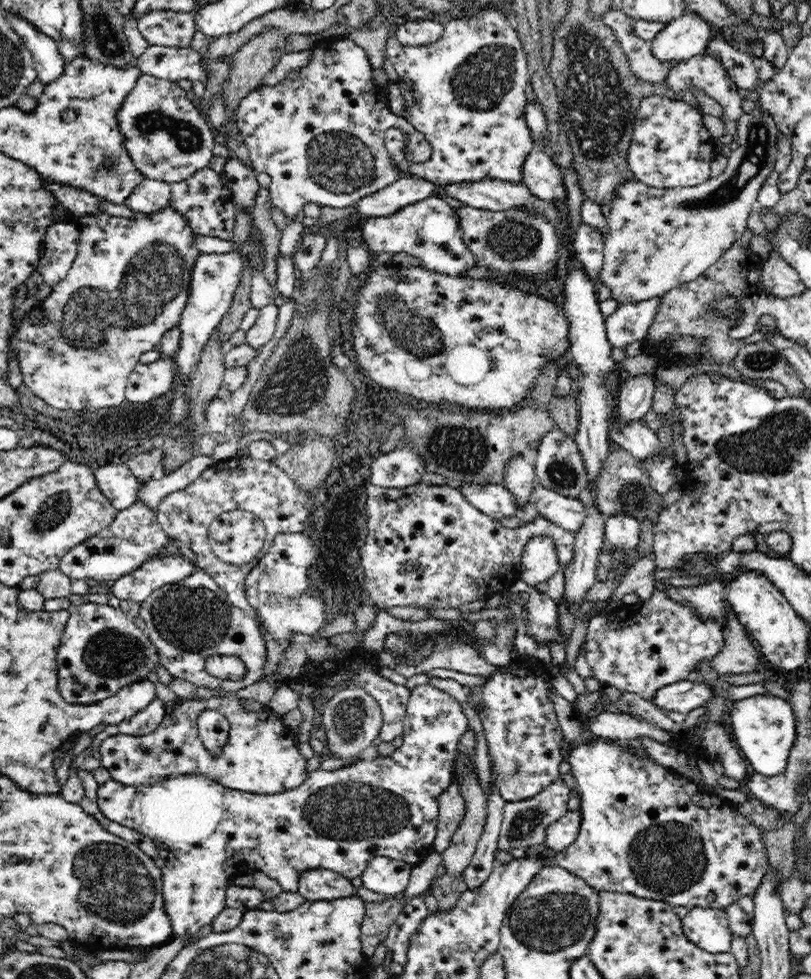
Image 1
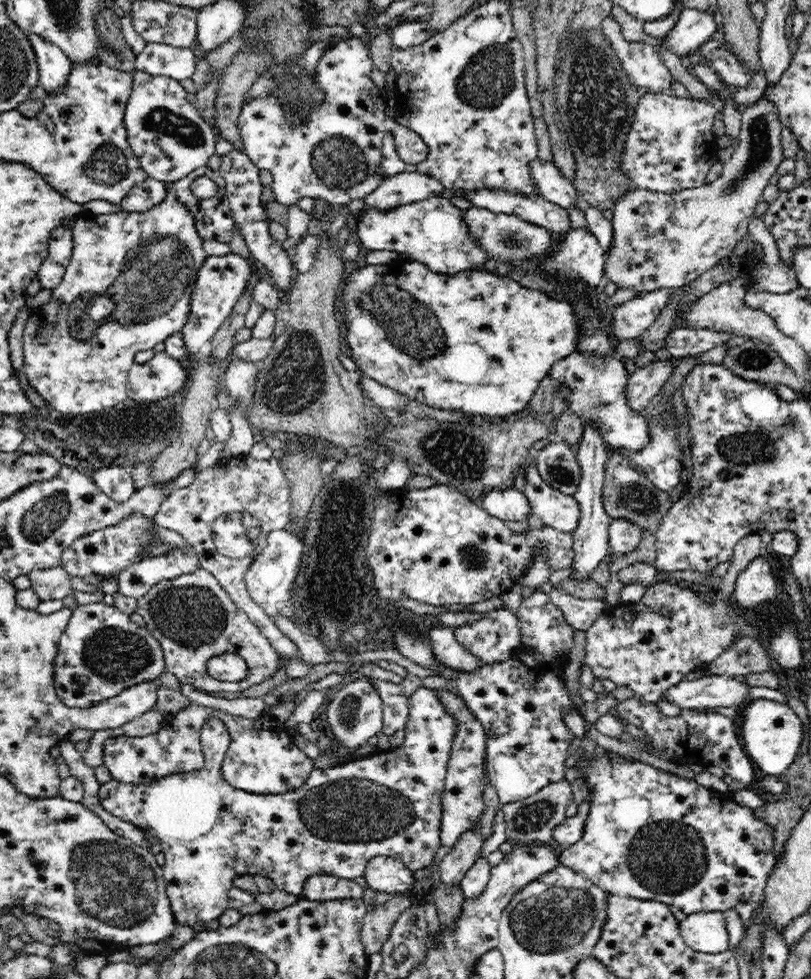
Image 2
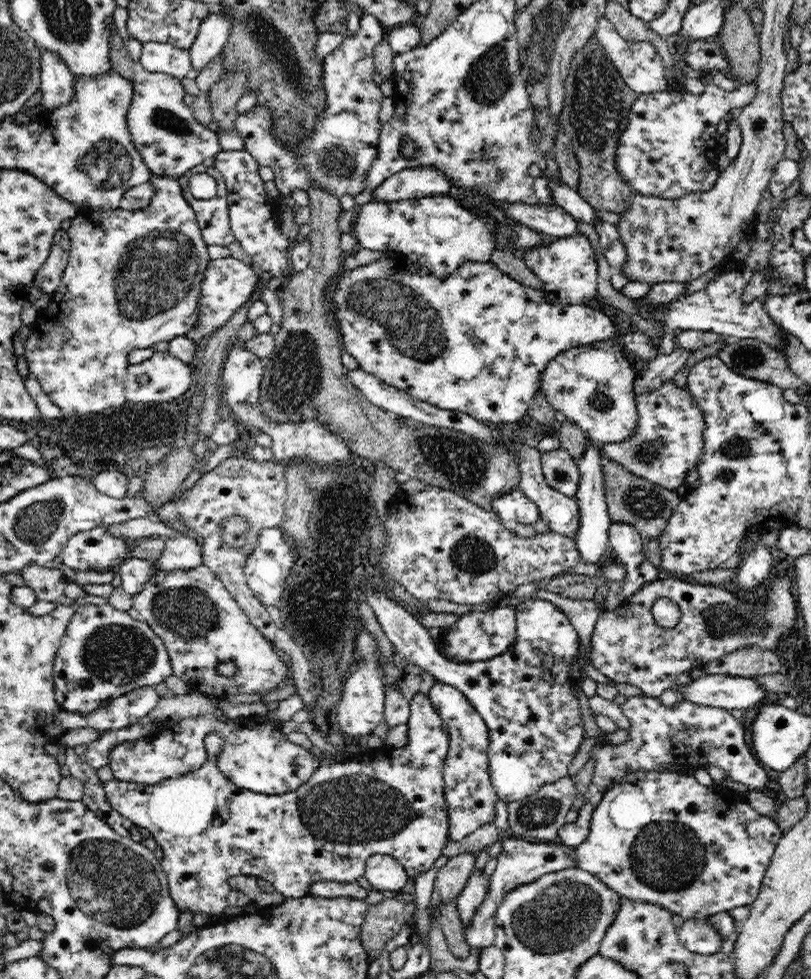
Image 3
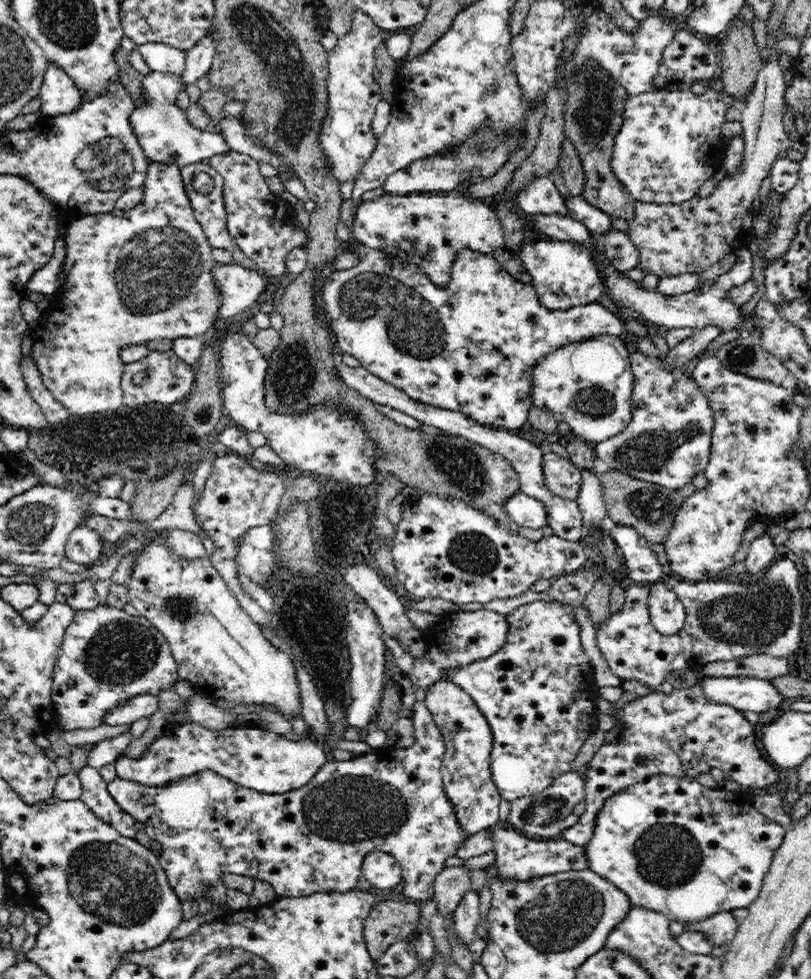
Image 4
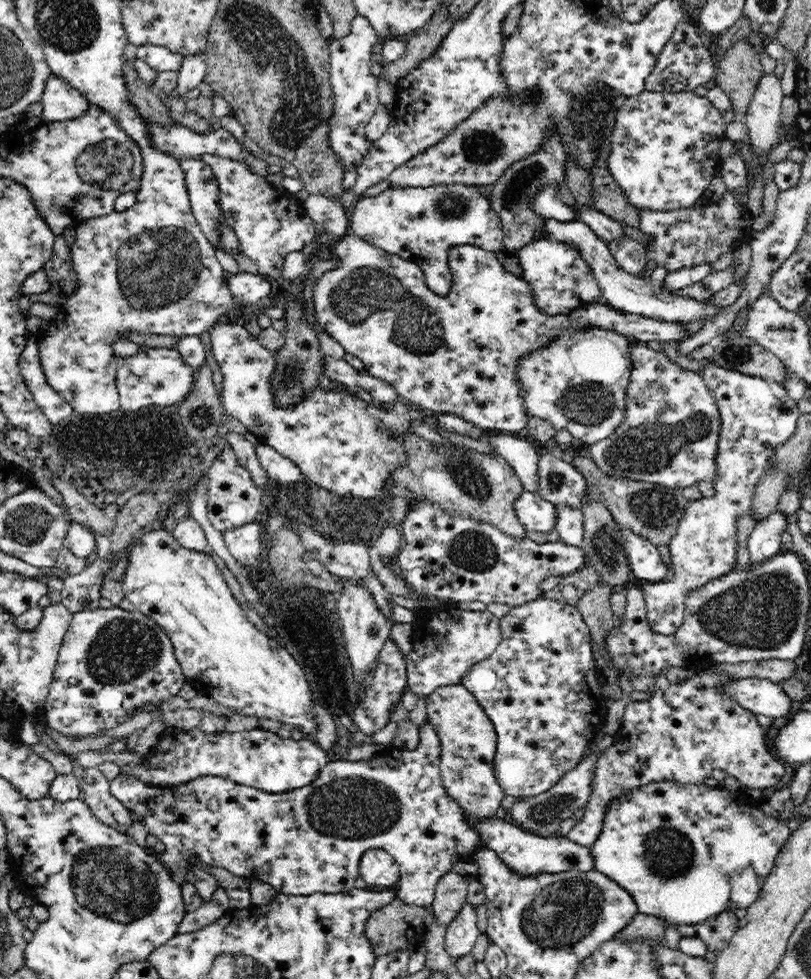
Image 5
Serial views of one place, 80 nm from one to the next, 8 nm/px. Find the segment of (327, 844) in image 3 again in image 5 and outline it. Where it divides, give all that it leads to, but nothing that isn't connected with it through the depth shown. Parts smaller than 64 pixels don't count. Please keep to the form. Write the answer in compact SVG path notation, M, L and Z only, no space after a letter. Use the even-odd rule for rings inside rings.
M424 723L419 726L419 743L414 750L403 749L399 752L389 752L378 754L370 758L370 760L362 760L360 762L351 762L344 760L336 760L322 768L318 779L307 784L305 787L294 789L293 791L282 792L282 794L264 792L257 788L244 786L234 781L230 781L220 776L202 776L202 778L190 780L188 782L177 784L171 787L154 787L138 780L136 777L128 777L120 774L109 782L111 793L130 811L133 810L140 818L145 826L145 830L149 834L154 834L156 838L162 840L166 846L166 850L159 856L159 862L163 866L167 866L167 870L171 874L171 878L182 885L187 882L186 877L180 873L180 870L190 870L190 868L200 868L195 866L194 858L199 858L199 864L205 866L215 866L228 870L236 876L245 876L249 880L262 881L274 886L278 892L282 894L292 894L294 896L310 896L314 893L336 893L348 892L354 888L354 881L359 877L359 860L362 858L363 852L370 848L380 848L389 852L399 864L400 878L399 888L396 890L397 898L410 906L418 906L422 908L430 908L433 905L437 882L446 873L452 870L452 864L459 860L473 860L473 854L476 852L475 846L480 840L479 833L470 828L465 821L462 807L451 797L448 796L447 790L443 785L441 771L439 768L441 760L441 744L432 723ZM280 802L290 802L290 810L282 810Z

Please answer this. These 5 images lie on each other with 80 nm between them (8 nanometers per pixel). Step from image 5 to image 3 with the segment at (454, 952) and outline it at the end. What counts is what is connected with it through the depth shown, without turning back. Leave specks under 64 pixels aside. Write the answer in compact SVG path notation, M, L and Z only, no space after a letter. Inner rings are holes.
M475 870L466 883L466 886L460 891L457 899L456 907L458 908L458 915L462 919L462 927L464 929L469 927L474 914L478 912L484 897L487 895L488 879L484 871Z

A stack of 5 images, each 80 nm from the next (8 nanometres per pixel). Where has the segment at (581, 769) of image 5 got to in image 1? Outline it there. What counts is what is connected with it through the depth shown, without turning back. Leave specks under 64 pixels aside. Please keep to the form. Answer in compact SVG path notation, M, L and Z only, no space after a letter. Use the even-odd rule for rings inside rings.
M558 779L543 788L542 792L539 792L536 796L518 802L507 802L504 805L503 821L497 848L508 853L508 850L514 850L514 848L526 849L529 846L544 843L549 826L567 813L568 808L566 805L570 800L569 794L570 788L562 779Z

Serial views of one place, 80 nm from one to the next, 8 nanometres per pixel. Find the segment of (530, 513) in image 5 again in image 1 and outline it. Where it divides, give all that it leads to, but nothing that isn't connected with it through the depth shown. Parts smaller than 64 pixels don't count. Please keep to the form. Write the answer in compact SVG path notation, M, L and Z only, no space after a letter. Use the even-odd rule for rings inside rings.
M466 483L458 489L470 504L495 519L516 515L522 509L515 503L514 495L501 484Z

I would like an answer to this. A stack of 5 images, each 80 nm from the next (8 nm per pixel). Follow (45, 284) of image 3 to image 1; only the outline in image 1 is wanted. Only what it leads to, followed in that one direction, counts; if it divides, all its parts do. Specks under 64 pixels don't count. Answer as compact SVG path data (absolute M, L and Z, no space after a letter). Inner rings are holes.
M68 218L50 224L43 240L44 255L37 268L48 286L66 278L78 254L78 232L78 224L72 224Z

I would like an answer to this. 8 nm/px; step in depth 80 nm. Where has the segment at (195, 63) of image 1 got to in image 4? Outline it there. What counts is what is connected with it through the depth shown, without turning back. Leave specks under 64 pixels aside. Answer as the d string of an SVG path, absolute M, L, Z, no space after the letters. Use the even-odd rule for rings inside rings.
M146 43L136 47L152 72L170 73L178 76L184 72L187 51L162 43Z

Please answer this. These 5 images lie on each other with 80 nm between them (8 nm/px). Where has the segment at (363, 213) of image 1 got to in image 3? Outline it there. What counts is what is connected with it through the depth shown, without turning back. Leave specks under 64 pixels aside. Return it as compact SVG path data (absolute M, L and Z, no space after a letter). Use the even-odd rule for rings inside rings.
M405 168L390 176L372 193L373 200L398 201L412 200L418 197L446 195L452 185L446 173L440 168Z

